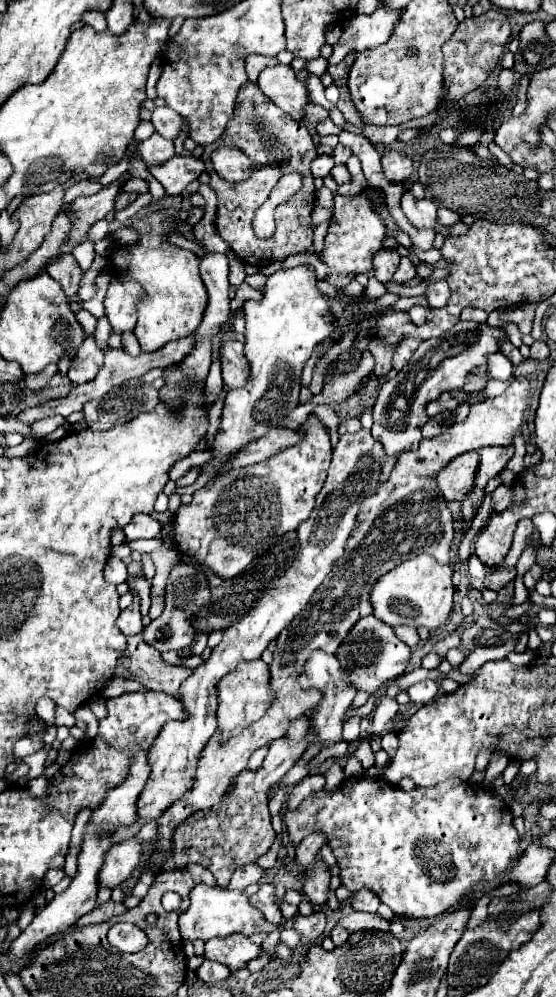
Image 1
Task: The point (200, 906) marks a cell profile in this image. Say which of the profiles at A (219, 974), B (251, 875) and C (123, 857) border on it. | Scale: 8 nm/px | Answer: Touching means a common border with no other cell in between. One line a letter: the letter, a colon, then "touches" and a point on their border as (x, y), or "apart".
A: apart
B: touches (234, 889)
C: apart

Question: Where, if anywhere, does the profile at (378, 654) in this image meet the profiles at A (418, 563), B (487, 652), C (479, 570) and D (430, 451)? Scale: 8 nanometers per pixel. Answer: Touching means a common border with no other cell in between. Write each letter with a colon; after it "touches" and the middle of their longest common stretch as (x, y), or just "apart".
A: touches (383, 621)
B: apart
C: apart
D: touches (350, 629)

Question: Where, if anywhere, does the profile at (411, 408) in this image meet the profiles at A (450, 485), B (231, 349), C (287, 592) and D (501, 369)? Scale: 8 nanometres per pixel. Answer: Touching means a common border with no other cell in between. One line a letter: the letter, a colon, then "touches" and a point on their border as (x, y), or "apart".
A: apart
B: apart
C: touches (379, 441)
D: touches (487, 356)

